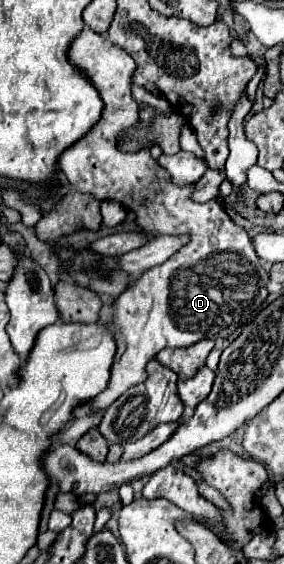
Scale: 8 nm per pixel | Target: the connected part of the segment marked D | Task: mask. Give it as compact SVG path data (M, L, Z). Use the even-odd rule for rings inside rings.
M84 27L84 33L76 37L76 41L70 47L70 61L82 69L96 89L100 91L100 97L104 101L104 111L98 121L98 125L80 141L76 141L74 147L66 149L58 161L60 171L68 177L68 181L78 189L86 191L98 201L116 201L124 209L132 211L136 215L136 225L138 231L152 241L154 237L160 235L188 235L188 243L182 245L166 263L152 267L144 271L138 279L134 279L112 303L114 315L110 319L112 327L118 327L120 335L126 339L126 351L124 355L112 365L112 377L108 387L92 397L88 401L88 407L92 413L102 413L118 395L122 395L130 385L138 385L140 381L148 379L146 365L150 359L154 359L164 347L188 347L194 345L202 339L216 339L216 337L228 337L232 335L238 327L250 323L256 313L262 311L264 301L268 297L268 271L260 265L260 259L252 247L252 241L246 233L244 227L236 225L230 215L224 211L224 205L218 199L212 199L210 203L194 203L192 201L192 191L194 185L176 185L166 173L164 167L150 155L148 147L142 147L130 155L122 155L118 147L118 139L122 137L124 131L134 129L140 123L140 105L132 97L132 77L136 73L136 63L134 59L118 49L116 45L110 45L106 35L98 35L92 29Z

